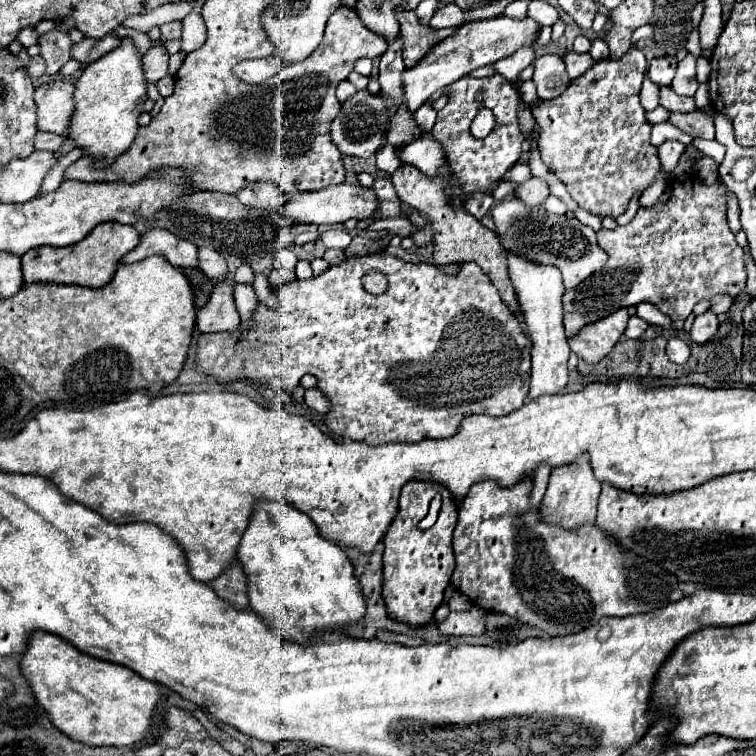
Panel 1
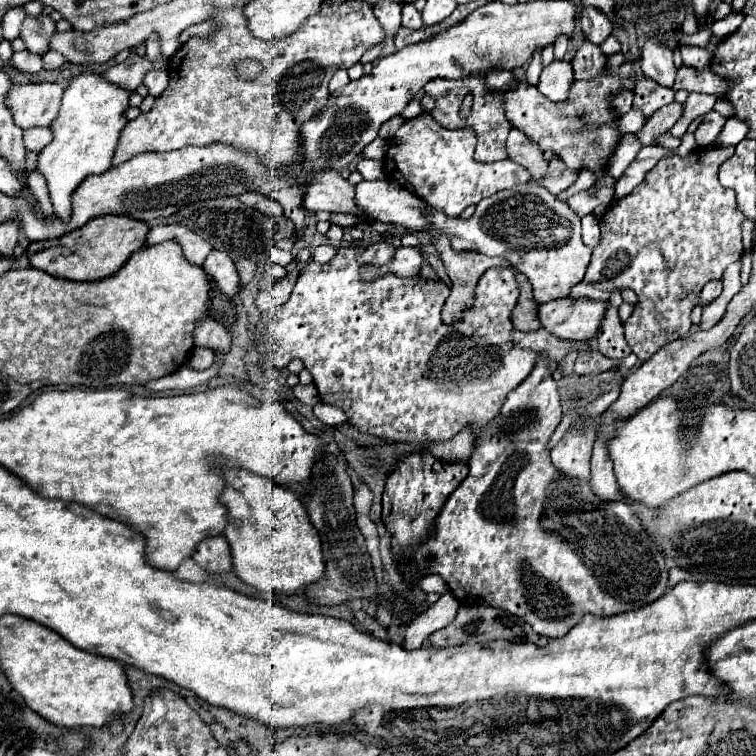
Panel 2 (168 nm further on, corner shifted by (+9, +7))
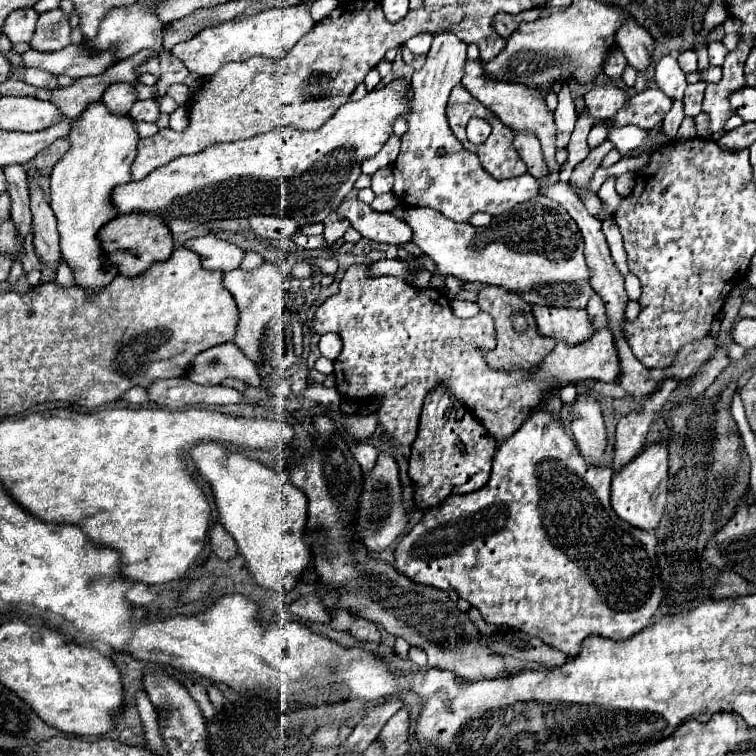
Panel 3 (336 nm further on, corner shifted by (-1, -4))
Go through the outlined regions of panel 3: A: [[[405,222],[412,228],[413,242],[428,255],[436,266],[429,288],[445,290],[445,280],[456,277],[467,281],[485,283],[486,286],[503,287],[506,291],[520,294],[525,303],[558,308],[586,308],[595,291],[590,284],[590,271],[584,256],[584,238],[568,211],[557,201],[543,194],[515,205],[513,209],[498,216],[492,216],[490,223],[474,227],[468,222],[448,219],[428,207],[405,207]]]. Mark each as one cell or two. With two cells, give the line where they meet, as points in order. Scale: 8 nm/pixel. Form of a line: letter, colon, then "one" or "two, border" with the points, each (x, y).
A: one

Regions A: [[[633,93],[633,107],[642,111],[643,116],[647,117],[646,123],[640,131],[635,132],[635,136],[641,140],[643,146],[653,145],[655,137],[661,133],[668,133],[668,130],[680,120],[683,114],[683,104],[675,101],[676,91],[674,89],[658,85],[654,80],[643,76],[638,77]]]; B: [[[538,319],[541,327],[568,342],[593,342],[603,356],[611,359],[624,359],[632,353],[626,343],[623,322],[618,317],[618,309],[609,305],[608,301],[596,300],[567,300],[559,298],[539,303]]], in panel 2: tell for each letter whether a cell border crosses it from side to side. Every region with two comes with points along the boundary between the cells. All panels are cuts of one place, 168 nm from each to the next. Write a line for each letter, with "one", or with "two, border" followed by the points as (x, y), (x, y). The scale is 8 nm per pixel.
A: two, border (674, 101), (666, 103), (647, 117)
B: two, border (608, 304), (601, 323), (593, 342)

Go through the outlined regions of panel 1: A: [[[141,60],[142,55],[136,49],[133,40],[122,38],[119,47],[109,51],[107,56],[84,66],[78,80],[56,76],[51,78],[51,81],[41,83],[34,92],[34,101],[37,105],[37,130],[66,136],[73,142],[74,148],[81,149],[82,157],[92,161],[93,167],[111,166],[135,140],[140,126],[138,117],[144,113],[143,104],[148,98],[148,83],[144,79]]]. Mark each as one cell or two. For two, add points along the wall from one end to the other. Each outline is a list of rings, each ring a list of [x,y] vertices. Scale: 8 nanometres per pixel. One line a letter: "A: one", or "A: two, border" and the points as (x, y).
A: two, border (75, 81), (72, 93), (73, 109), (65, 131), (66, 135)

